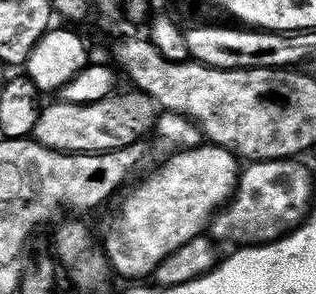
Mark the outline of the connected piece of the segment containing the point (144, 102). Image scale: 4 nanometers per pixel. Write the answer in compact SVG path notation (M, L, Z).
M112 98L102 100L96 104L77 106L76 104L65 104L56 102L47 109L42 109L39 122L35 126L33 139L38 144L43 144L54 152L70 152L72 156L90 156L93 152L117 152L120 148L131 148L156 127L157 108L150 99L138 98L139 100L119 100Z

